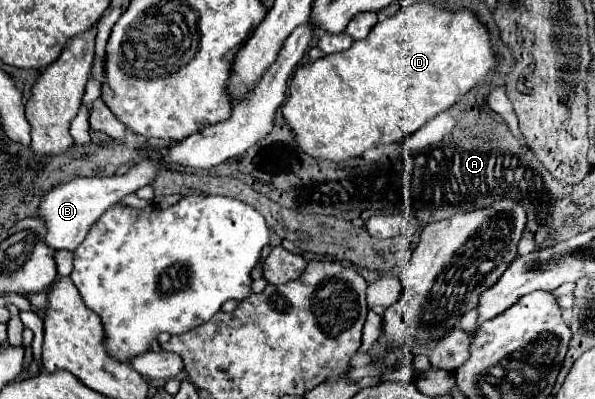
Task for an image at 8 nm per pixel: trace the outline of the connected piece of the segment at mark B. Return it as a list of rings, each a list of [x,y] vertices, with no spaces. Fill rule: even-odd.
[[[140,162],[138,166],[130,168],[126,174],[122,176],[108,176],[108,178],[76,178],[76,180],[68,180],[62,182],[54,188],[50,188],[44,196],[42,202],[38,206],[38,218],[46,224],[46,236],[44,242],[50,248],[62,248],[62,250],[74,250],[86,236],[86,232],[90,230],[90,224],[94,224],[94,220],[98,220],[98,216],[110,208],[112,204],[118,204],[126,194],[136,192],[142,186],[148,186],[154,176],[156,176],[156,168],[160,162]]]

